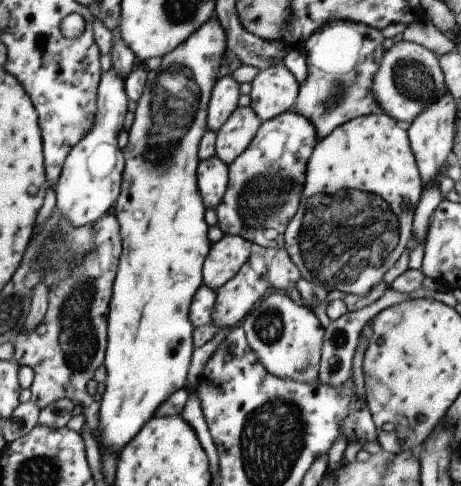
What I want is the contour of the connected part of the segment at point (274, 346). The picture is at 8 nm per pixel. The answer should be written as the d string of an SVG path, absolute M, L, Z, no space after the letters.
M271 294L268 298L265 297L257 302L254 308L244 316L239 326L245 331L247 342L257 355L259 362L272 375L310 385L315 385L318 382L324 328L309 307L296 304L287 294Z

